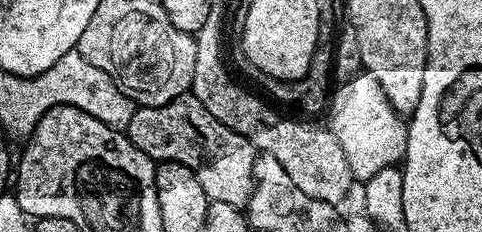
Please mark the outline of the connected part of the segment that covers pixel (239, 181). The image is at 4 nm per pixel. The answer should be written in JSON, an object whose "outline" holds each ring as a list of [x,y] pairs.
{"outline":[[[192,93],[180,94],[162,106],[137,106],[127,127],[127,137],[139,152],[158,163],[178,162],[191,168],[210,202],[248,207],[255,185],[253,166],[259,151],[242,134],[215,120]]]}

